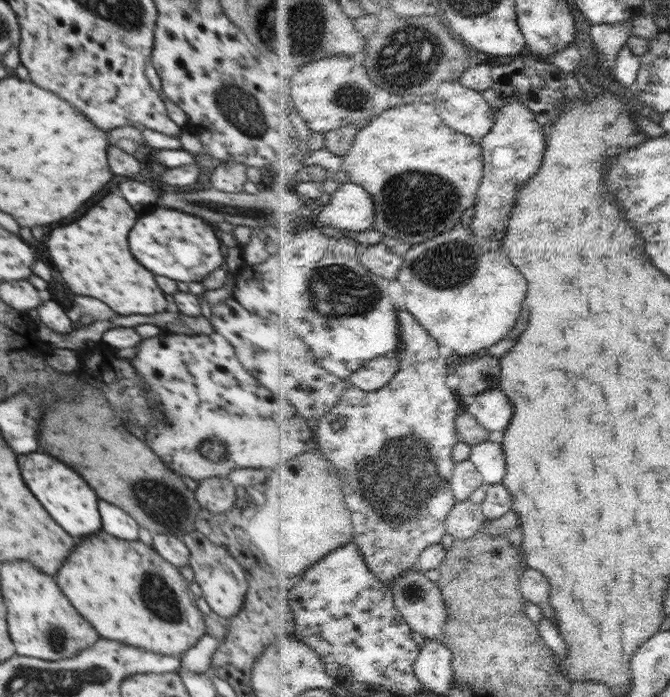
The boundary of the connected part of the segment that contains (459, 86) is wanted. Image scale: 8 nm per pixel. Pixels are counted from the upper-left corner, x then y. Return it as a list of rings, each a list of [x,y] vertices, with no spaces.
[[[461,80],[443,82],[436,92],[435,104],[454,130],[473,136],[479,143],[492,132],[499,115],[498,109],[491,105],[484,93],[467,87]]]

